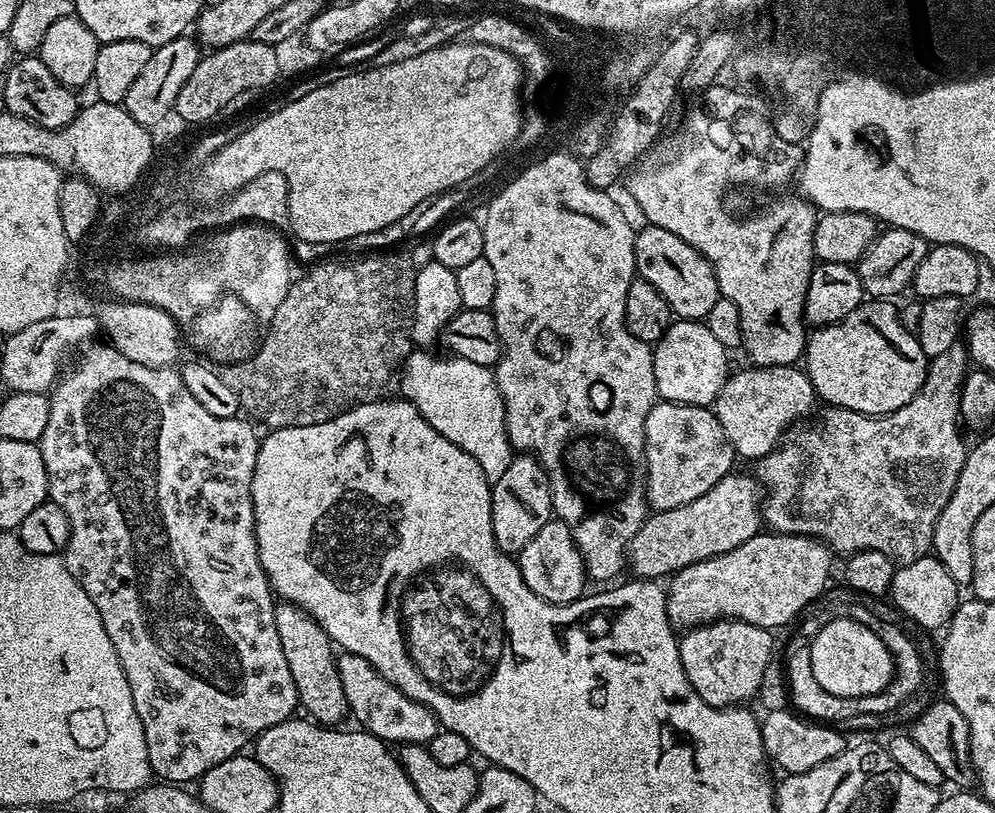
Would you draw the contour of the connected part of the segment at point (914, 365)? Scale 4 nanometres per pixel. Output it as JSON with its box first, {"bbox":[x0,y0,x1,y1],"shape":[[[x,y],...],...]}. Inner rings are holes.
{"bbox":[802,298,929,416],"shape":[[[872,298],[867,302],[857,306],[849,316],[842,318],[833,324],[816,326],[807,333],[806,343],[804,345],[804,355],[802,357],[802,367],[808,373],[810,382],[814,386],[817,397],[825,405],[834,408],[845,408],[846,410],[854,410],[862,413],[863,416],[887,416],[889,412],[898,410],[902,406],[906,406],[906,402],[910,402],[910,398],[914,398],[914,394],[918,394],[918,390],[923,386],[924,379],[928,373],[929,357],[924,355],[919,339],[910,331],[906,325],[900,321],[900,312],[895,308],[893,301],[888,298]]]}

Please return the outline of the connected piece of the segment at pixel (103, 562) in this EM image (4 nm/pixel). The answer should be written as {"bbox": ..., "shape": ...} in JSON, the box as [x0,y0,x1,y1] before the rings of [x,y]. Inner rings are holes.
{"bbox":[38,343,298,786],"shape":[[[89,343],[83,349],[83,351],[85,350],[84,357],[77,362],[76,369],[73,372],[65,371],[57,379],[48,396],[50,419],[46,422],[46,430],[42,430],[42,438],[38,441],[42,462],[46,462],[48,500],[57,504],[70,522],[70,538],[62,553],[64,565],[70,570],[70,574],[74,574],[74,578],[80,583],[82,590],[86,590],[86,594],[90,594],[90,602],[94,602],[94,606],[102,618],[102,626],[106,630],[110,642],[114,642],[114,654],[118,654],[118,662],[126,674],[126,682],[130,686],[130,694],[134,698],[134,710],[138,714],[138,718],[142,722],[142,730],[146,734],[146,754],[150,758],[152,775],[171,785],[188,786],[191,780],[192,783],[199,781],[200,777],[206,775],[214,766],[226,762],[232,756],[241,755],[242,750],[247,749],[244,747],[247,744],[249,747],[256,737],[261,732],[265,732],[270,726],[274,726],[283,720],[293,719],[295,712],[292,711],[297,711],[298,708],[294,678],[290,674],[290,666],[286,662],[286,654],[282,654],[282,642],[278,642],[278,626],[274,626],[274,614],[276,613],[274,596],[270,591],[268,577],[265,576],[260,565],[260,555],[256,545],[252,483],[254,482],[254,466],[258,462],[261,437],[259,435],[256,436],[255,430],[251,428],[253,425],[247,419],[244,419],[245,421],[240,420],[241,417],[239,415],[234,415],[230,418],[218,418],[218,414],[210,414],[210,410],[204,409],[199,404],[198,398],[194,398],[194,394],[190,394],[190,390],[186,390],[186,382],[182,382],[179,371],[175,367],[155,368],[154,366],[146,366],[142,362],[130,362],[130,358],[126,358],[126,354],[122,354],[118,349],[112,347],[111,343],[96,343]]]}

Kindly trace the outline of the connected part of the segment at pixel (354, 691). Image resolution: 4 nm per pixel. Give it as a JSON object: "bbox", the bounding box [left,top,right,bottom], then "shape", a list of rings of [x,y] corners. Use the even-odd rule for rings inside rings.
{"bbox":[336,651,442,746],"shape":[[[341,651],[336,657],[338,674],[342,678],[342,690],[346,690],[346,702],[348,703],[349,713],[354,717],[361,729],[369,732],[372,736],[377,736],[380,740],[392,746],[403,746],[405,744],[428,745],[430,738],[434,734],[442,731],[440,722],[436,715],[426,706],[414,702],[378,674],[366,658],[358,658],[358,654],[353,652]]]}

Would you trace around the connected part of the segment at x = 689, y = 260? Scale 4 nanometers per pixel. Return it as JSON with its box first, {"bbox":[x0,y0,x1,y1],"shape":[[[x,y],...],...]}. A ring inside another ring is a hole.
{"bbox":[636,224,722,321],"shape":[[[653,224],[644,226],[644,229],[641,227],[636,233],[636,274],[639,279],[650,282],[682,320],[703,321],[714,302],[722,299],[716,275],[707,258],[690,242],[678,238],[678,234],[670,234],[670,230]]]}

